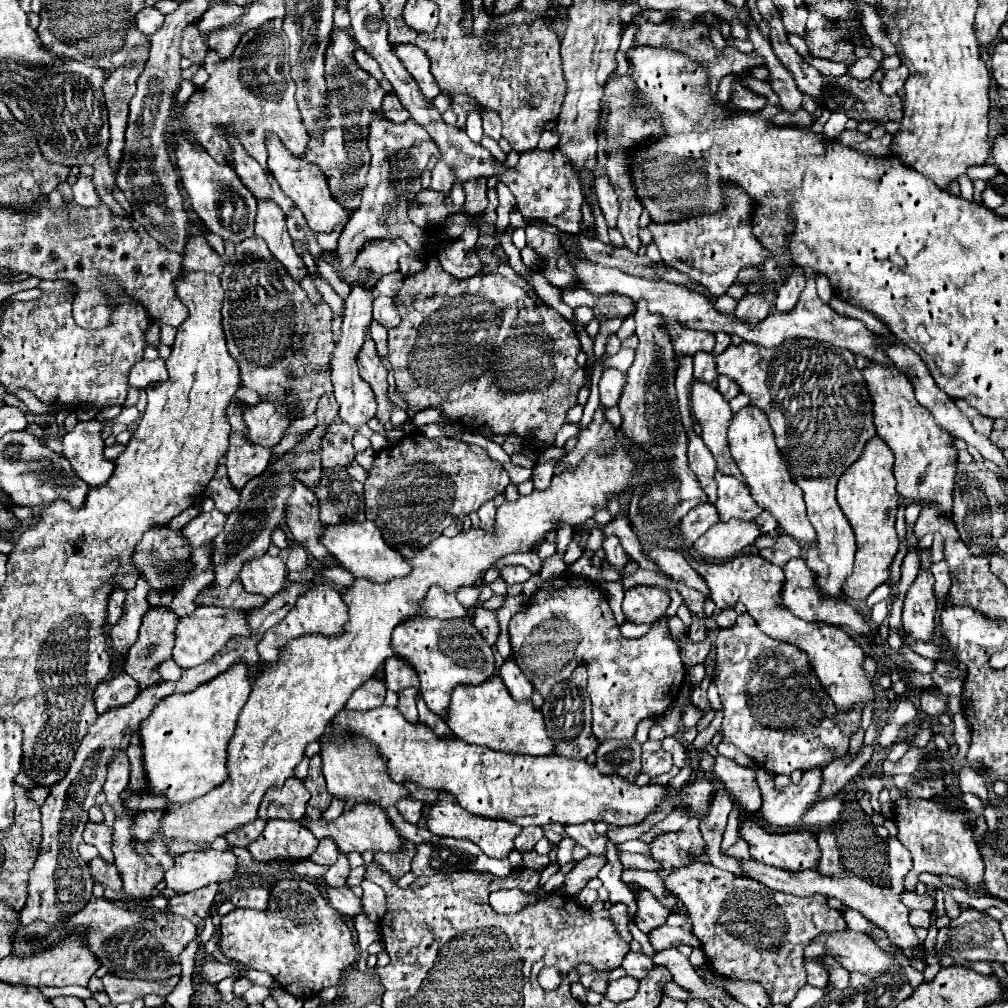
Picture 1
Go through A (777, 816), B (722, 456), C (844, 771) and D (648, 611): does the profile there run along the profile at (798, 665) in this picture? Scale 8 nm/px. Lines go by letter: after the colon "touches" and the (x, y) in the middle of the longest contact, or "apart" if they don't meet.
A: touches (766, 770)
B: apart
C: touches (835, 758)
D: apart

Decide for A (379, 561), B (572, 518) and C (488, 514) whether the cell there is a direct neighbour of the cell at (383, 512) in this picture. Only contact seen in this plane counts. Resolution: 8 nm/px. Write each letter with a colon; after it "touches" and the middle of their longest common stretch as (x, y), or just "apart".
A: touches (385, 541)
B: touches (434, 539)
C: touches (483, 503)

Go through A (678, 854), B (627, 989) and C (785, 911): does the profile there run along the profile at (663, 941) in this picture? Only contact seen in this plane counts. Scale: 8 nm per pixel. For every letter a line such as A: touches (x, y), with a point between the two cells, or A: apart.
A: apart
B: apart
C: touches (696, 937)

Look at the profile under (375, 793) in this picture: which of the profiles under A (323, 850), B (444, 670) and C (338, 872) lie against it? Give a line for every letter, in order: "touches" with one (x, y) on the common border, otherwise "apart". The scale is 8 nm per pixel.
A: apart
B: apart
C: apart

